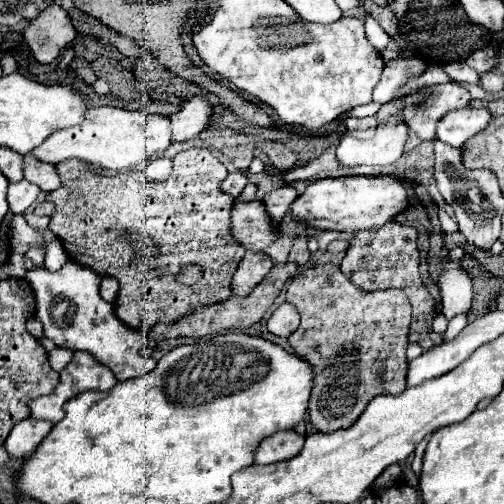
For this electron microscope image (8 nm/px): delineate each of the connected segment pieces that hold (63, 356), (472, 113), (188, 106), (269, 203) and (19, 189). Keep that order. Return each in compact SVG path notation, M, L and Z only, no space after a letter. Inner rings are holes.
M64 348L52 350L52 352L50 352L50 366L60 372L60 370L72 360L72 354L74 354L72 350L64 350Z
M460 108L448 112L436 126L436 138L454 148L460 148L470 136L484 130L490 118L492 116L488 108Z
M190 96L182 108L172 114L172 140L184 142L208 128L214 114L214 104L206 96Z
M284 184L278 190L274 190L268 196L264 196L266 210L268 210L268 214L270 214L274 224L282 222L284 214L288 212L288 208L292 206L292 200L296 200L296 196L298 196L298 190L294 188L294 184Z
M20 180L16 184L8 186L8 204L10 210L14 214L22 214L24 210L28 210L36 200L38 200L40 188L36 188L36 184L28 182L28 180Z

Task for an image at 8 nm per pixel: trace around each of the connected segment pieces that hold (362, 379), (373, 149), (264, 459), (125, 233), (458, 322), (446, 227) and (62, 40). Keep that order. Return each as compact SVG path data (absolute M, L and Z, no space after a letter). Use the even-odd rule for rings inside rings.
M316 264L310 270L302 270L294 276L288 286L286 300L294 304L302 316L298 330L288 338L290 346L298 356L308 360L314 366L314 388L310 396L310 422L318 432L334 432L350 428L368 402L380 394L402 394L406 390L406 346L408 346L408 328L410 328L410 302L402 290L378 290L378 292L360 292L338 266L334 264Z
M396 118L378 124L376 136L372 140L358 140L350 134L344 134L336 148L336 160L346 168L366 164L394 164L402 156L406 136L406 124Z
M276 432L258 446L254 464L268 466L268 464L278 464L278 462L290 460L290 458L298 456L302 452L302 448L304 448L304 438L300 434Z
M190 148L180 152L174 158L170 178L158 184L146 182L144 174L134 170L112 176L96 174L86 162L80 160L60 162L56 172L62 186L46 196L46 200L56 204L50 230L62 242L72 262L92 268L100 276L114 276L120 282L120 292L116 298L118 306L114 302L114 312L120 322L134 330L150 330L156 324L172 324L234 294L230 282L246 248L240 248L230 234L230 210L234 198L220 188L222 180L228 176L228 170L208 148ZM188 264L202 266L202 280L192 286L184 286L176 280L178 272Z
M468 312L454 316L454 318L450 320L450 324L448 324L448 330L446 330L446 334L444 334L444 340L452 340L466 324L468 324Z
M436 207L436 212L444 232L454 233L459 230L457 222L447 214L444 208Z
M50 2L48 8L40 12L40 16L32 18L24 28L24 38L34 58L42 64L50 64L60 50L74 40L74 36L76 30L68 12L56 2Z

